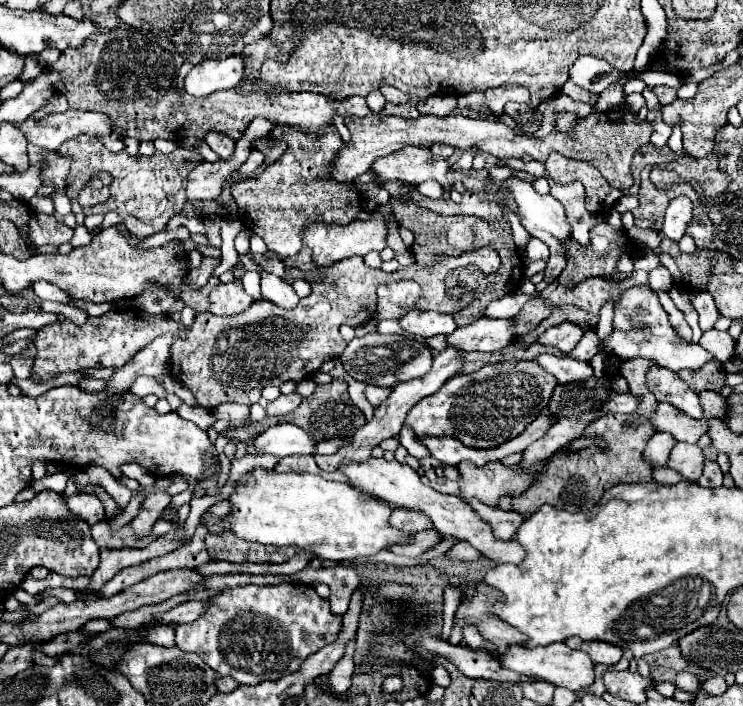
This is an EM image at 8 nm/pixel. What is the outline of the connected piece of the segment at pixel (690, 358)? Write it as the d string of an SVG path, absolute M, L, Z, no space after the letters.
M630 287L620 295L620 303L614 307L614 329L608 339L598 339L594 331L586 331L580 339L580 343L566 355L568 359L578 359L578 361L590 361L598 353L608 353L620 359L634 359L634 357L644 357L654 361L660 367L672 369L672 371L682 371L682 369L700 369L714 357L702 349L696 343L684 341L678 337L674 327L668 321L668 313L662 309L658 295L648 287Z

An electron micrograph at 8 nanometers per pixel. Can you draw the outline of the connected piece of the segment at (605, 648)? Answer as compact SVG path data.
M570 637L566 641L566 645L572 647L572 649L580 649L580 651L588 653L594 663L616 665L620 661L620 657L622 657L622 649L616 647L616 645L610 645L610 643L584 643L582 639Z

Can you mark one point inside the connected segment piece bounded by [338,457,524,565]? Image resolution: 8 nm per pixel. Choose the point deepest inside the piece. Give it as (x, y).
(391, 481)

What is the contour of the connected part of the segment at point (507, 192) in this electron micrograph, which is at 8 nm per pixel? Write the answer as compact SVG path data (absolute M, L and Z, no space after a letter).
M508 177L508 181L502 183L500 189L496 191L496 197L498 197L498 193L502 193L502 191L504 191L504 203L506 203L506 199L508 199L510 195L516 199L516 203L518 203L518 217L520 217L524 229L526 229L530 235L538 237L540 241L544 241L544 243L548 245L548 249L550 249L550 259L548 259L548 267L546 267L544 275L546 275L546 277L558 277L558 275L564 271L564 267L566 267L566 249L564 249L564 243L566 243L566 241L570 239L570 235L572 235L572 229L570 229L570 225L568 225L568 221L566 221L566 213L564 213L562 203L556 201L552 195L538 195L538 193L534 191L532 183L520 181L520 179L516 179L516 177Z

